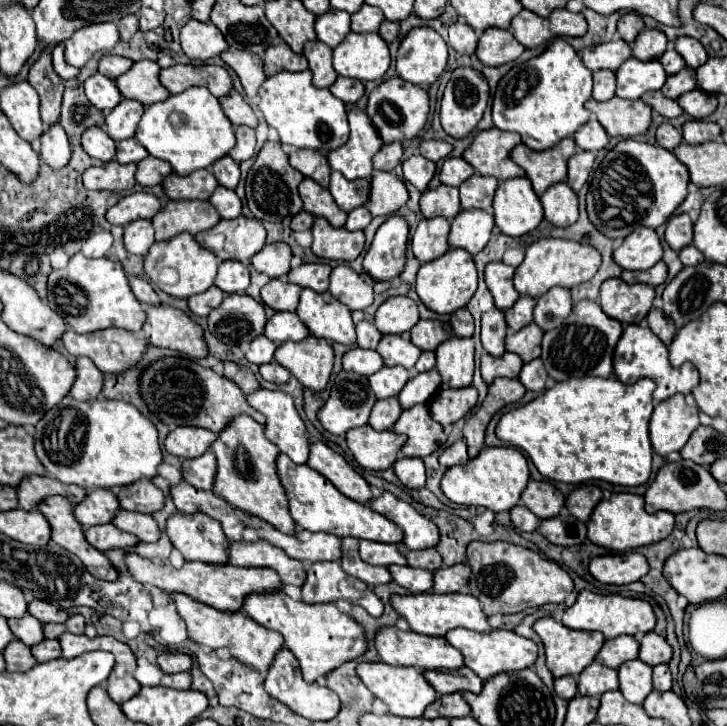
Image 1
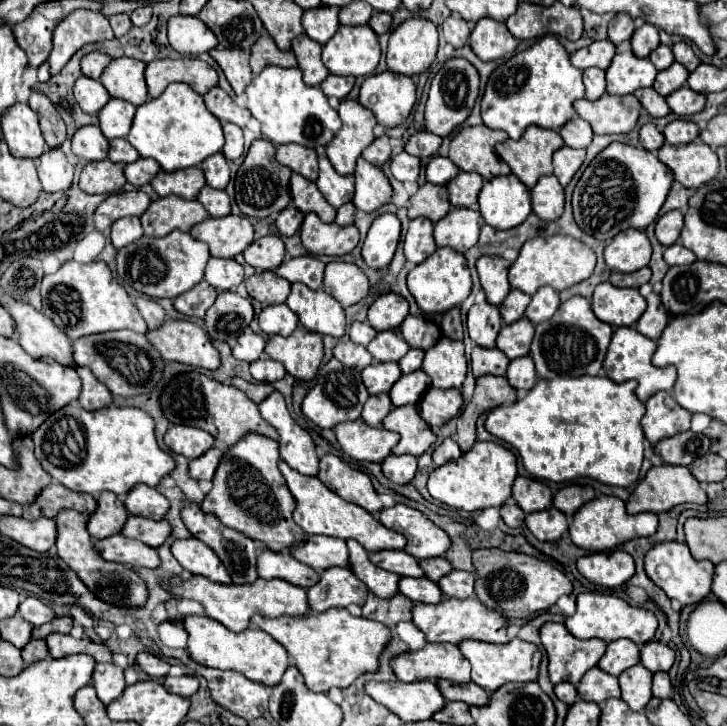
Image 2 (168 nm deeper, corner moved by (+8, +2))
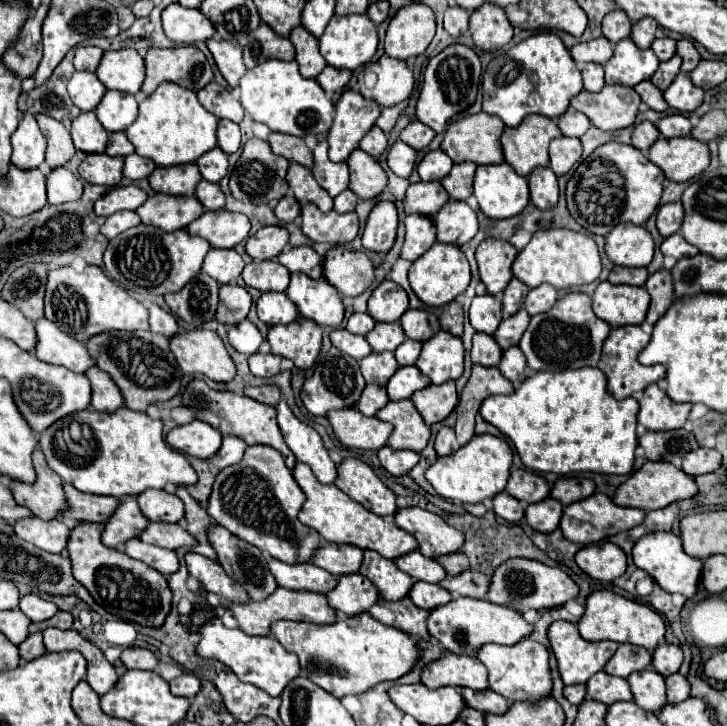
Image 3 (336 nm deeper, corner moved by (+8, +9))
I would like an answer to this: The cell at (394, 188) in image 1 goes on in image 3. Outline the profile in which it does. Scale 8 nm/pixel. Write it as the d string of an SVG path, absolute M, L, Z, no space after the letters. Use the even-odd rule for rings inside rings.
M356 148L348 158L350 168L350 190L360 200L376 198L388 184L388 176L382 166L364 150Z

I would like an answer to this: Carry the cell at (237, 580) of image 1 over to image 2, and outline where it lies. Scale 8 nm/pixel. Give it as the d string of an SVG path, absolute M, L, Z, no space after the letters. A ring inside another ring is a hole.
M192 577L190 581L184 581L180 585L168 585L168 589L172 589L174 595L178 597L186 597L186 599L194 599L198 603L204 605L206 613L220 621L224 627L228 627L234 633L246 631L250 627L250 619L254 615L262 615L262 617L302 617L310 611L308 605L308 595L302 587L294 587L288 585L286 581L280 579L260 579L256 581L256 585L212 585L212 581L208 581L206 577Z

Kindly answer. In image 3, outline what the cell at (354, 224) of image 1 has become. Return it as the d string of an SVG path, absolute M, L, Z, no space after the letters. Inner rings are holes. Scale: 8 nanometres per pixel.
M344 190L342 194L338 194L334 198L334 210L344 214L344 212L352 212L358 204L358 196L352 192L352 190Z

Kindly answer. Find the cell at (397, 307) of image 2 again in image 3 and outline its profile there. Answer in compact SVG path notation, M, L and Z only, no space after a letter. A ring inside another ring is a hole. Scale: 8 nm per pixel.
M384 280L368 298L368 314L376 322L398 322L408 310L408 296L402 286L392 280Z

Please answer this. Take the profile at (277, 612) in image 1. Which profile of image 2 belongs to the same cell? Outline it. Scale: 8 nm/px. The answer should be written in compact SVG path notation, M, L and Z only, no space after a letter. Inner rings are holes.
M330 609L328 613L316 613L308 617L254 617L256 629L272 635L288 655L294 667L302 673L308 689L328 693L332 687L350 687L360 675L376 673L380 669L380 655L388 647L392 633L378 621L354 617L346 609Z

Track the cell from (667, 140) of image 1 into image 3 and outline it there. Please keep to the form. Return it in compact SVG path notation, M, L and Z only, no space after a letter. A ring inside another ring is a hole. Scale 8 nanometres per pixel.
M644 120L644 122L636 124L636 128L632 132L632 146L636 146L642 152L646 152L658 140L658 136L660 136L658 128L652 122Z

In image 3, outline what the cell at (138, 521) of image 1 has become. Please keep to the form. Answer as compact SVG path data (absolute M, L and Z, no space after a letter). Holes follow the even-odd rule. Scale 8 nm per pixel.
M148 522L144 534L140 534L140 540L170 550L196 544L194 536L190 536L180 524L166 524L166 522Z

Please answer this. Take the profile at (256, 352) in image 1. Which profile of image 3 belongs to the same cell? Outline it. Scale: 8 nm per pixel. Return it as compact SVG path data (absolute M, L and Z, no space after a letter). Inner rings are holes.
M242 320L240 324L236 324L228 330L228 340L234 350L250 356L250 354L258 352L264 338L250 320Z

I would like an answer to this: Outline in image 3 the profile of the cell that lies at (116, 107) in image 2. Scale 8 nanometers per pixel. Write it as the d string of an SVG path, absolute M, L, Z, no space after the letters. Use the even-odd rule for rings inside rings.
M108 90L94 110L106 132L120 132L126 130L138 116L138 102L132 94L112 92Z

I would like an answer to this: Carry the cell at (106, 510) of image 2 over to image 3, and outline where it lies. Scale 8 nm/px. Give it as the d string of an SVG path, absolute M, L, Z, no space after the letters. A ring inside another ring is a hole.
M124 498L120 500L120 506L114 510L112 518L104 522L104 532L102 532L102 542L108 548L118 548L126 540L136 538L148 524L148 518L138 508L136 498Z

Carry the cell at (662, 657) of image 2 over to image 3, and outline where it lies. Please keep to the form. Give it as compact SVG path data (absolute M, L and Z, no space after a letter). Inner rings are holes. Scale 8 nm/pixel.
M662 642L660 646L656 646L656 650L652 652L652 666L656 672L660 672L662 676L670 676L674 672L678 672L680 664L682 664L682 650L680 646L674 644L666 644Z

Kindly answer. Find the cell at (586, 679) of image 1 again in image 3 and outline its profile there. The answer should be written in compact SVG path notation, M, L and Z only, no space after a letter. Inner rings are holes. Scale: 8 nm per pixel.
M602 670L602 674L594 674L586 682L586 688L588 688L588 698L604 702L606 706L610 706L618 700L632 700L628 682L624 678L610 676L604 670Z

